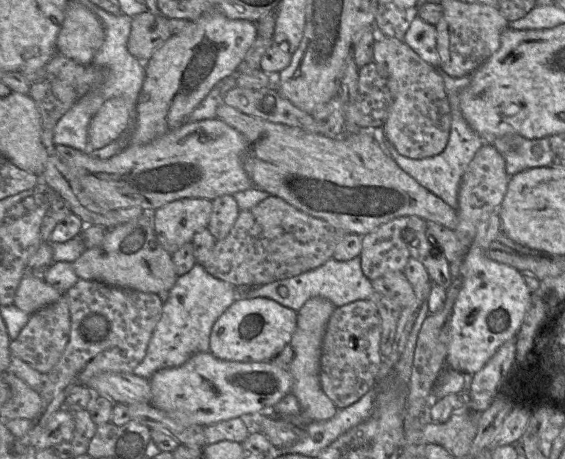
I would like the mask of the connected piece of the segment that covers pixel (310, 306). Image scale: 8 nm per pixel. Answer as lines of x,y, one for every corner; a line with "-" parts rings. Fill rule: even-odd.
313,297
306,301
297,312
296,329
290,345
294,351
293,360
288,367
292,378
291,393
297,398
303,416
309,421
324,421
332,418
338,411
335,404
327,397
320,385
320,358
326,326
335,306
322,297

